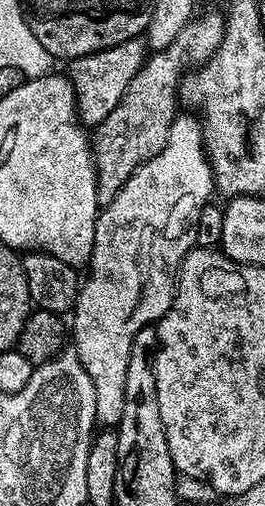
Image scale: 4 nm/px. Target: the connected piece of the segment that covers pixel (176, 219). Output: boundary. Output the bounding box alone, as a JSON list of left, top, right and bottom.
[70,112,214,428]

